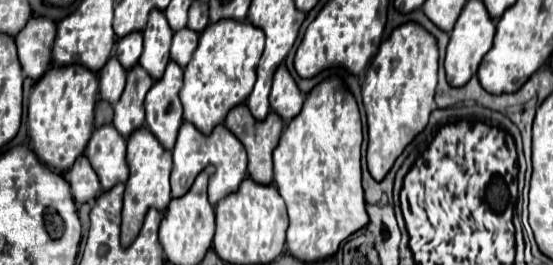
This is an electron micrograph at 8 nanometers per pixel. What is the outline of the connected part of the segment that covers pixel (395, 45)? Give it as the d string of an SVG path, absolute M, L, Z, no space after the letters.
M404 23L380 45L380 51L366 69L362 101L368 117L368 171L382 181L404 147L422 133L434 109L434 89L438 73L436 39L418 23Z

